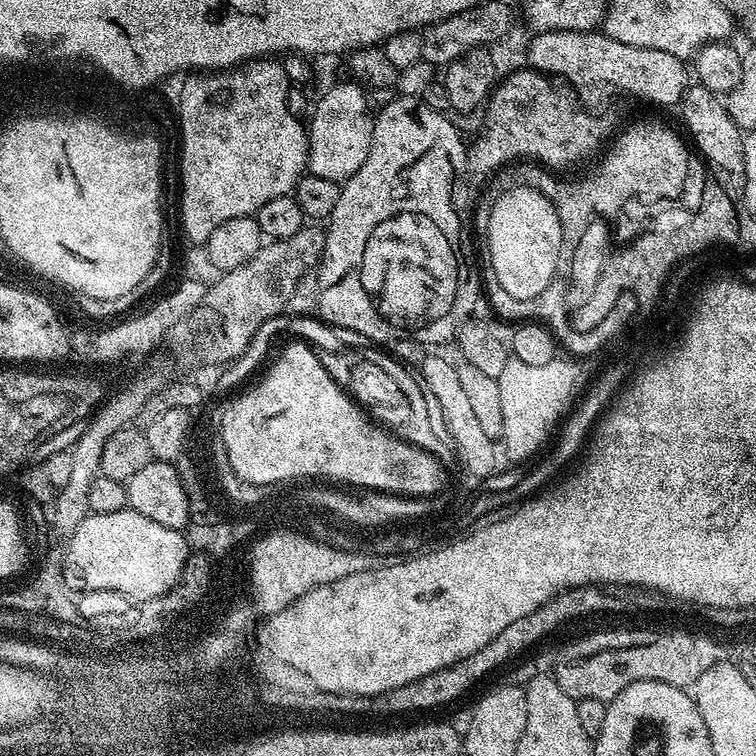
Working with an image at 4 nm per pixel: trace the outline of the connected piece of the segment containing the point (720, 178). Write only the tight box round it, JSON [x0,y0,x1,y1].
[683,86,746,201]

